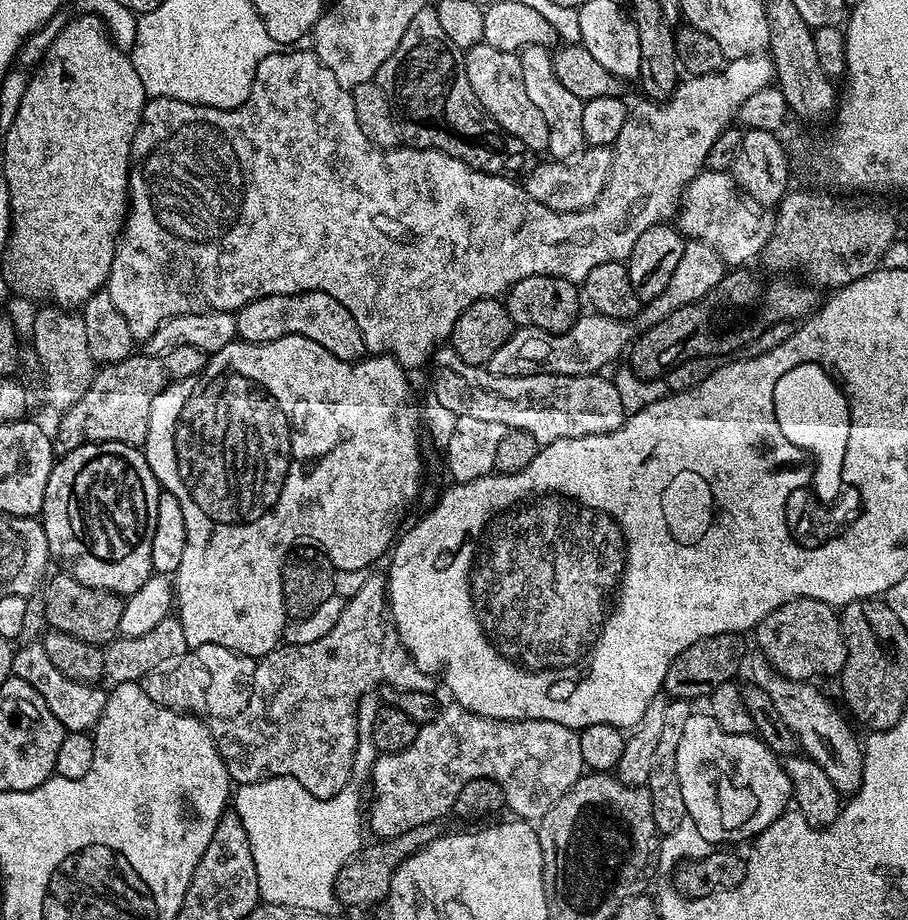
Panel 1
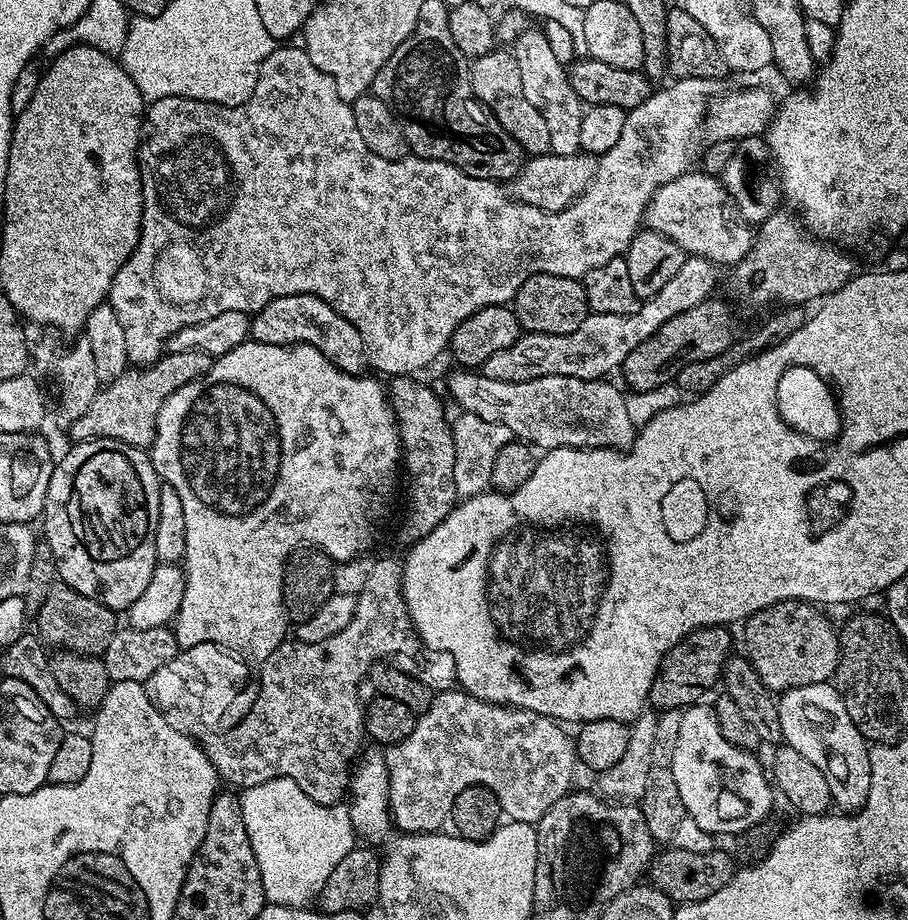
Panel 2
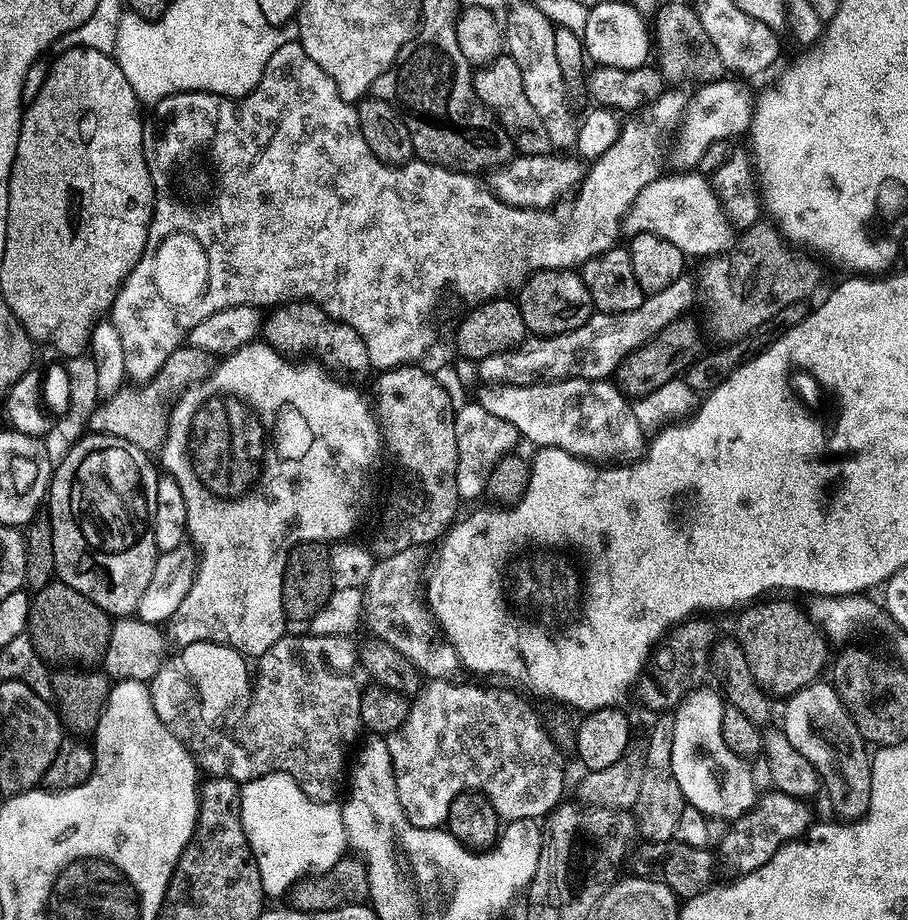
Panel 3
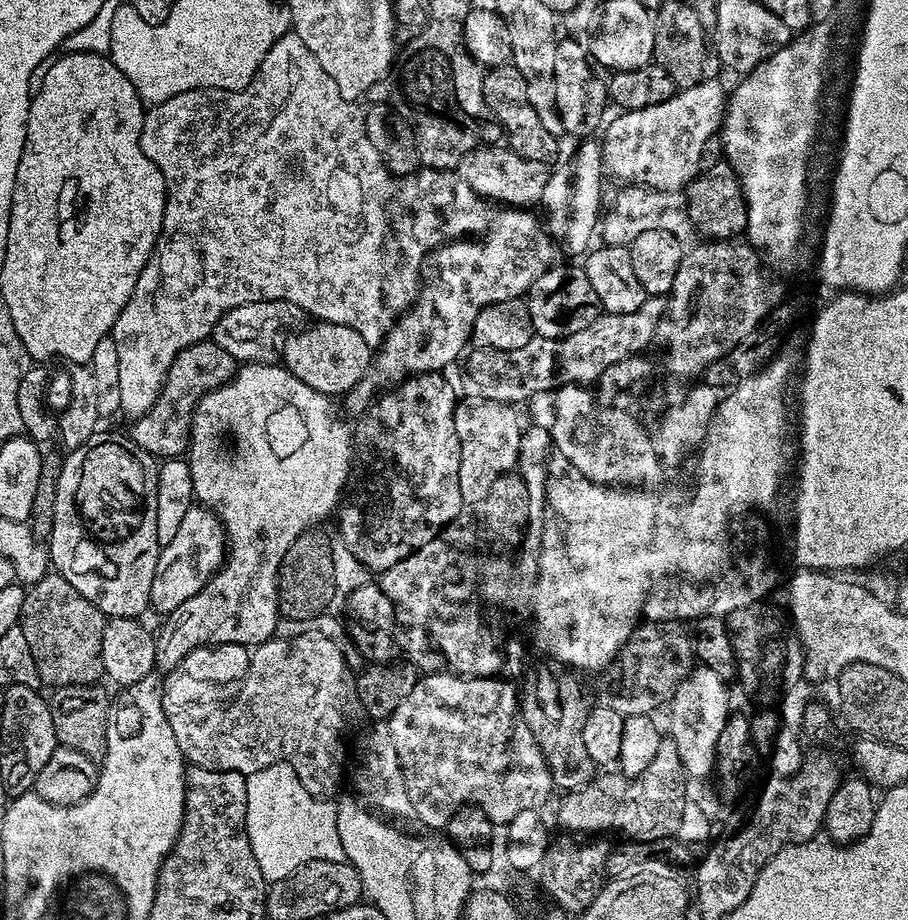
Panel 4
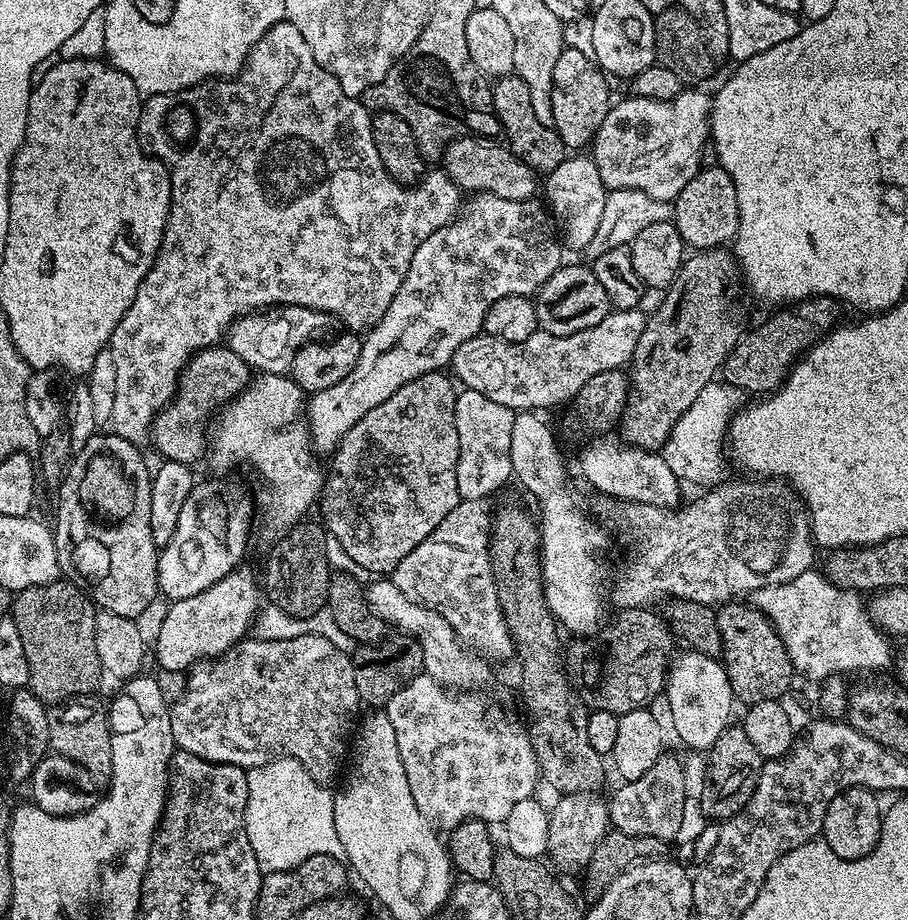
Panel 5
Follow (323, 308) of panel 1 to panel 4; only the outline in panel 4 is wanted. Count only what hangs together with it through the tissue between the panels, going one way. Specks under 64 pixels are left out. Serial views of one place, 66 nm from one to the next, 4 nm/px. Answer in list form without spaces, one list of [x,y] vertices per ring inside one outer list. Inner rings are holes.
[[[316,322],[313,325],[313,328],[304,326],[283,337],[283,367],[287,368],[290,374],[294,374],[294,378],[306,382],[306,386],[318,390],[323,396],[343,398],[369,373],[374,359],[373,345],[368,344],[366,338],[358,334],[358,330],[350,330],[350,326],[323,322]]]

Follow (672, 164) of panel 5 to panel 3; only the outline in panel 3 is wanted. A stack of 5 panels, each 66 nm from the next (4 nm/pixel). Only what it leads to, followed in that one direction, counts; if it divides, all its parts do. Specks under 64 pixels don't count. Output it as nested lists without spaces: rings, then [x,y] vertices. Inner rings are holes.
[[[725,78],[716,80],[713,84],[699,85],[693,91],[696,93],[687,101],[682,119],[679,121],[680,133],[677,134],[676,145],[672,148],[672,164],[676,167],[673,169],[695,169],[702,154],[706,154],[706,146],[719,140],[731,141],[732,136],[745,135],[748,125],[752,123],[754,92],[744,84],[747,83],[736,78]]]

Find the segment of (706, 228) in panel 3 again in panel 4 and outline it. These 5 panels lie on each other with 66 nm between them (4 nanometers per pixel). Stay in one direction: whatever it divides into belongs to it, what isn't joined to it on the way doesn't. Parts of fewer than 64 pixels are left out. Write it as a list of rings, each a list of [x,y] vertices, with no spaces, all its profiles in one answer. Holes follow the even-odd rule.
[[[634,184],[631,186],[621,187],[621,192],[617,194],[607,205],[606,211],[603,213],[602,219],[599,221],[598,236],[604,244],[622,244],[631,246],[634,238],[638,238],[638,234],[643,234],[645,230],[666,230],[670,234],[681,238],[687,238],[692,232],[694,221],[688,216],[688,198],[683,191],[663,192],[657,188],[646,188],[642,184]]]

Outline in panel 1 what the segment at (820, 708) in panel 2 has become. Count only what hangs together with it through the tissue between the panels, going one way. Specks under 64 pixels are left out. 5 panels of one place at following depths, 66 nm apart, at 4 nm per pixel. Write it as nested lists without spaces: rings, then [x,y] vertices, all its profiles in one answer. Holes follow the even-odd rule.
[[[753,649],[752,654],[747,655],[746,658],[746,672],[751,676],[751,683],[766,692],[774,704],[774,708],[778,712],[778,716],[782,719],[784,724],[788,725],[794,732],[798,739],[801,751],[808,756],[808,758],[822,767],[826,772],[826,776],[830,778],[832,783],[838,791],[843,795],[854,794],[860,788],[863,780],[864,762],[863,749],[859,739],[855,738],[851,728],[848,726],[849,721],[828,702],[827,698],[816,688],[817,685],[807,681],[794,680],[786,678],[784,675],[778,674],[774,671],[771,664],[765,658],[765,655],[759,649]]]

